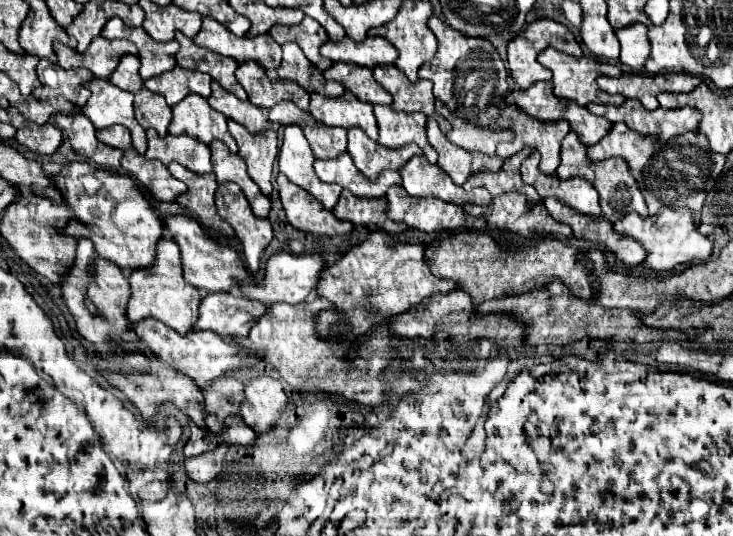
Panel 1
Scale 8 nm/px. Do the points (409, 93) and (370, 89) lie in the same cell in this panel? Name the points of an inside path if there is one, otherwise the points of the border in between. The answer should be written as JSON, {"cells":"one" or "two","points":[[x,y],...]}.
{"cells":"two","points":[[372,69],[376,82],[378,82],[380,86],[383,86],[392,95],[393,102],[391,107]]}

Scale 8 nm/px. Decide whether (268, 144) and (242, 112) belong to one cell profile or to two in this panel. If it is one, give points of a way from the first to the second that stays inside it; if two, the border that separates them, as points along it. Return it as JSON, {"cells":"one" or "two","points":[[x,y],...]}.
{"cells":"two","points":[[227,119],[235,120],[238,124],[242,124],[246,130],[253,133],[265,132],[272,127]]}

